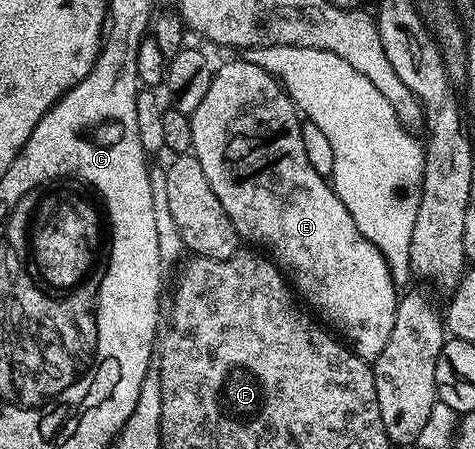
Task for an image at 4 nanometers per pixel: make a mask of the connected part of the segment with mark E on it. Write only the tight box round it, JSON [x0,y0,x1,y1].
[196,57,399,361]

